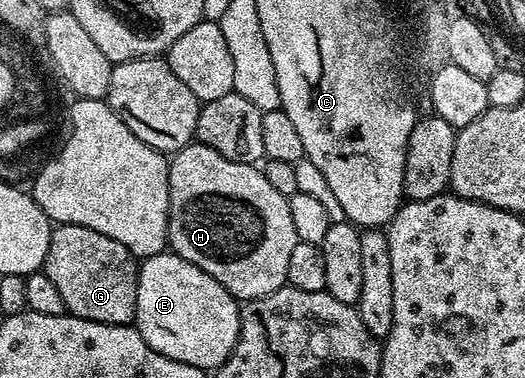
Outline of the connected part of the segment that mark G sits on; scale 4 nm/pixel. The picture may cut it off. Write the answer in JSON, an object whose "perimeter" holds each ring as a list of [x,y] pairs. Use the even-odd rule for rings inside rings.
{"perimeter":[[[60,224],[50,236],[50,248],[42,273],[58,287],[64,309],[76,318],[91,322],[127,326],[136,321],[138,300],[138,259],[118,240],[94,232],[94,228],[82,228],[78,224]]]}

